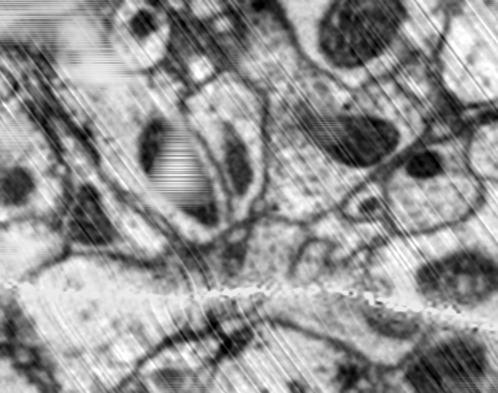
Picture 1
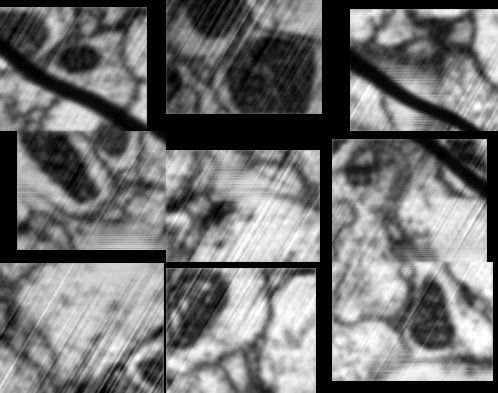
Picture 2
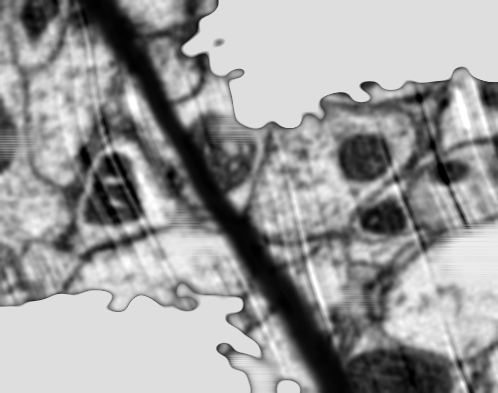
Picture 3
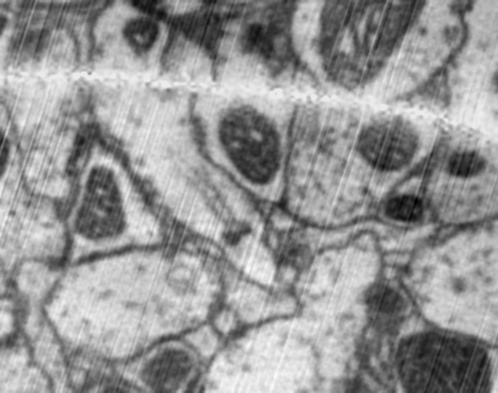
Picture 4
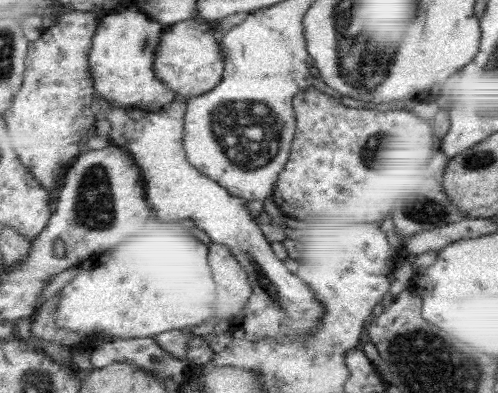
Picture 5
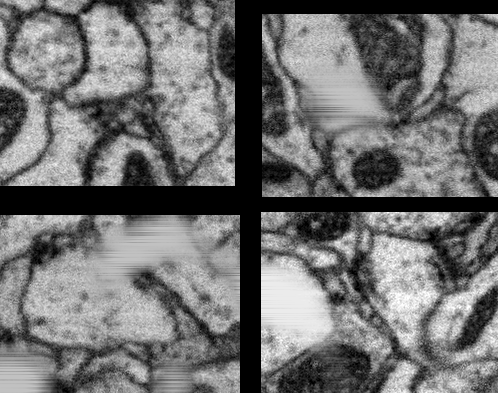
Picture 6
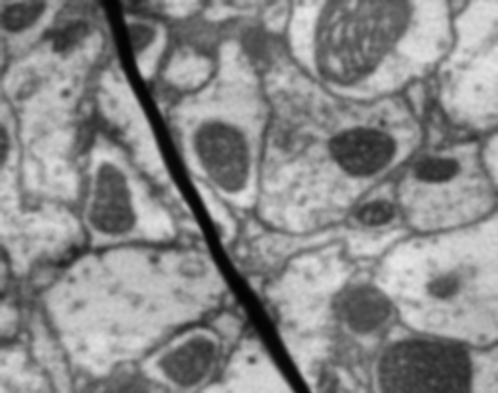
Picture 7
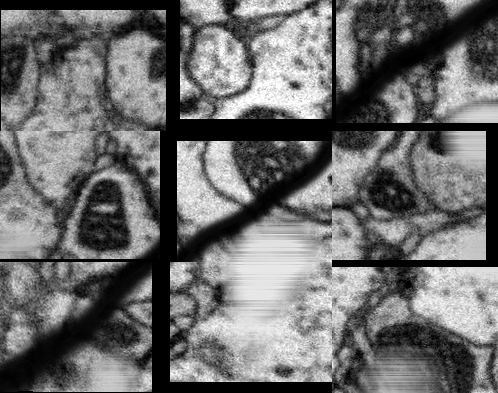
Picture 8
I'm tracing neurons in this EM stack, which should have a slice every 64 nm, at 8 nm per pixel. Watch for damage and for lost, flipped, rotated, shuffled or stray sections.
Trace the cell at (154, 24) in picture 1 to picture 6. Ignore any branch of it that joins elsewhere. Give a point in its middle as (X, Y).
(114, 51)

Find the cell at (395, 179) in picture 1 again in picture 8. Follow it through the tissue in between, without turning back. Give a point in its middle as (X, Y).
(458, 164)

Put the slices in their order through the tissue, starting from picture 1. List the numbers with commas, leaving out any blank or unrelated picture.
1, 2, 7, 4, 3, 8, 5, 6

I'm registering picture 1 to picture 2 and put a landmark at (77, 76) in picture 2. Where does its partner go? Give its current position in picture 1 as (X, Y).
(429, 180)

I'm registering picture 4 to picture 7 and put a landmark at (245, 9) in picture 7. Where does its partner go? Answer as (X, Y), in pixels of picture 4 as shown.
(245, 5)

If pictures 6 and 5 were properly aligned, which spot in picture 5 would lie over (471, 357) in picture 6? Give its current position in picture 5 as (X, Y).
(286, 342)

